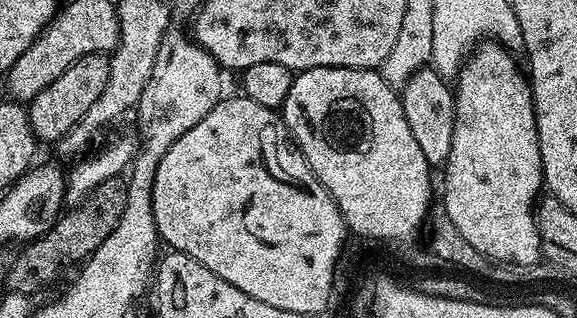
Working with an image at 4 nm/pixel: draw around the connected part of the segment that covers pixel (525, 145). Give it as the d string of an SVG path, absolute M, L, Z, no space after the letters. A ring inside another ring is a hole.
M482 41L466 56L458 71L453 88L452 149L444 164L446 176L442 179L440 207L452 219L465 241L487 258L528 266L543 258L535 208L544 180L530 81L523 72L522 75L518 72L518 63L510 55L513 55L511 48L495 41Z

